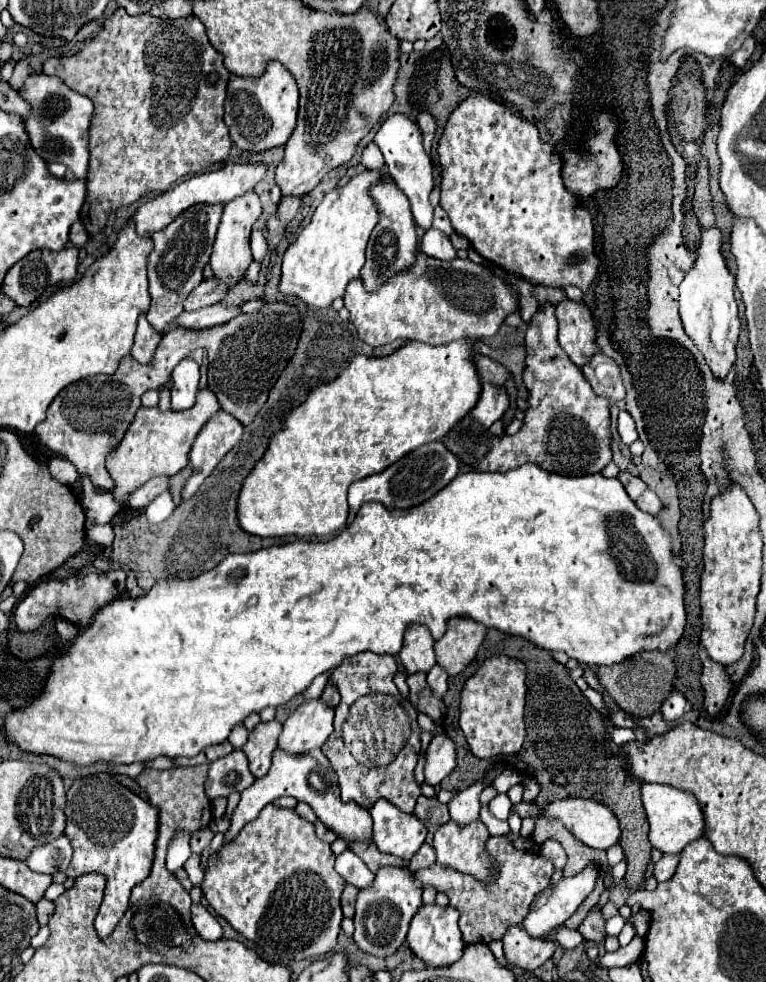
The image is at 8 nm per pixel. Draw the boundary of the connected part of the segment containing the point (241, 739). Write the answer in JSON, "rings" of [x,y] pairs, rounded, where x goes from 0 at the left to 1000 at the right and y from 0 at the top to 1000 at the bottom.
{"rings":[[[311,737],[303,741],[303,747],[298,749],[298,756],[305,760],[305,762],[316,762],[321,758],[321,752],[324,752],[324,743],[319,741],[319,737]]]}

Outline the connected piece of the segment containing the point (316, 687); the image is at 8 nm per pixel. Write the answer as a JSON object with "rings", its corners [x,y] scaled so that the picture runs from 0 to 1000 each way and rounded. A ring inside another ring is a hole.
{"rings":[[[431,682],[431,684],[423,684],[420,688],[413,688],[413,692],[410,692],[410,695],[405,697],[405,701],[397,705],[397,711],[399,711],[399,713],[415,711],[415,709],[423,705],[423,701],[426,701],[431,688],[433,688],[433,682]]]}

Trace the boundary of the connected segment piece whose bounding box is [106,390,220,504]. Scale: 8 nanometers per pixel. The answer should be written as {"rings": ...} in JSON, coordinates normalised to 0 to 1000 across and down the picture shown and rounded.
{"rings":[[[261,397],[256,411],[245,420],[209,420],[206,415],[183,415],[170,430],[157,452],[141,462],[138,477],[149,489],[146,503],[151,511],[167,513],[170,501],[183,497],[198,485],[227,485],[245,473],[245,462],[256,440],[266,434],[272,424],[279,424],[287,415],[282,403],[274,397]]]}

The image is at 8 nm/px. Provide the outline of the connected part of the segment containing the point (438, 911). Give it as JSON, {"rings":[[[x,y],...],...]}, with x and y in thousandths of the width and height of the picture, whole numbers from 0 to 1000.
{"rings":[[[554,921],[535,939],[535,947],[530,951],[530,959],[535,967],[556,982],[556,984],[585,984],[593,982],[606,967],[601,959],[601,945],[598,945],[601,929],[590,923],[574,925],[572,921]]]}

